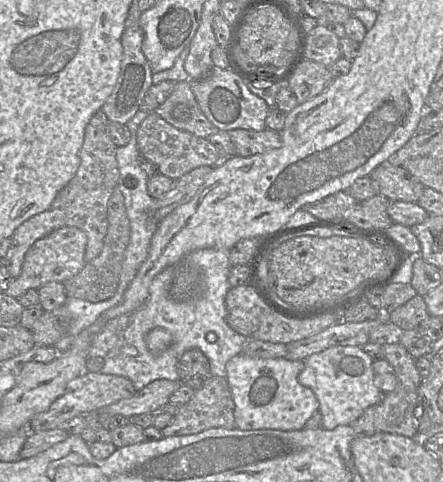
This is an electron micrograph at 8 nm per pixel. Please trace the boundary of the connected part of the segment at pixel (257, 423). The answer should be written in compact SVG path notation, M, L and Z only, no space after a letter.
M244 353L232 357L226 364L226 371L235 404L236 428L282 431L304 429L312 415L319 412L319 401L314 392L298 381L298 376L304 368L304 360L253 358Z

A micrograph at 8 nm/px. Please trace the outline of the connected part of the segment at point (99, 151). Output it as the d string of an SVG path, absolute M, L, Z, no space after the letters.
M101 109L93 115L85 129L80 166L74 178L57 194L46 211L22 223L11 236L11 262L6 269L13 279L20 275L25 254L32 244L59 228L76 227L86 234L86 263L99 256L108 231L108 203L120 177L117 148L109 136L109 121Z

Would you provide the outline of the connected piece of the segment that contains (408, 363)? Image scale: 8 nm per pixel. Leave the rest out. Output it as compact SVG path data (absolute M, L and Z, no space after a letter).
M386 344L383 345L385 359L394 368L397 377L397 386L390 392L384 394L384 398L377 404L367 408L364 413L351 424L351 427L356 433L356 436L372 436L377 433L391 433L405 436L411 439L418 438L418 422L415 417L415 407L418 404L418 389L422 378L416 367L416 359L414 359L401 344Z

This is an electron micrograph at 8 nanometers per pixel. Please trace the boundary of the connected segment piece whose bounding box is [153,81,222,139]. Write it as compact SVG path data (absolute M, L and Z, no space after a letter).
M188 81L177 82L170 97L153 113L178 130L207 139L218 130L202 113Z

